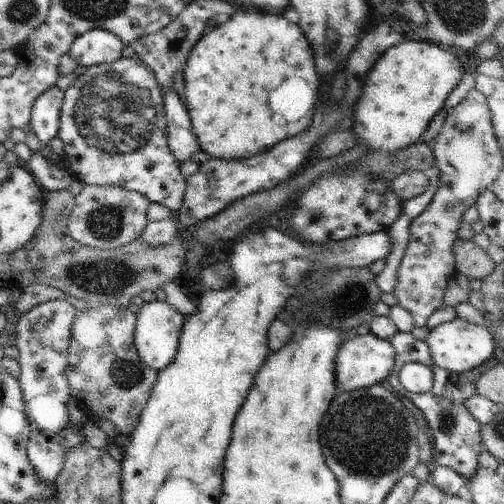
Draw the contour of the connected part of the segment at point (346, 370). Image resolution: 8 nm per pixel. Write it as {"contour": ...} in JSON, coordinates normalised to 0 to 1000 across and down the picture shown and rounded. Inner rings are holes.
{"contour":[[[738,661],[702,669],[702,675],[687,679],[667,706],[667,786],[706,772],[726,774],[768,754],[776,746],[786,700],[788,694],[774,677]]]}

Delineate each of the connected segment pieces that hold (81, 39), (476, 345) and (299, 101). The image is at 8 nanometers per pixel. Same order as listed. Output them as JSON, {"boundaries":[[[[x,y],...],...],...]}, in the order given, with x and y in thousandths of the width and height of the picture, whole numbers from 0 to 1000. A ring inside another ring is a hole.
{"boundaries":[[[[183,58],[159,69],[143,85],[135,107],[157,129],[179,135],[210,125],[222,127],[242,115],[250,89],[216,60]]],[[[909,627],[853,655],[843,679],[849,681],[859,720],[901,742],[921,742],[956,726],[978,708],[984,687],[976,661],[962,645],[946,645]]],[[[472,20],[456,32],[440,36],[438,44],[423,58],[409,62],[407,69],[381,93],[377,107],[371,111],[371,121],[365,131],[365,202],[373,216],[379,244],[393,276],[397,298],[405,298],[421,310],[425,315],[448,315],[448,317],[484,317],[484,313],[496,313],[496,310],[508,310],[540,290],[548,290],[552,282],[560,282],[563,274],[579,274],[595,262],[603,262],[615,246],[619,246],[619,234],[607,234],[607,230],[619,230],[623,226],[623,214],[627,214],[627,187],[635,179],[635,159],[631,159],[631,147],[627,147],[627,135],[623,135],[623,107],[619,107],[619,95],[611,87],[611,79],[603,75],[595,52],[563,40],[563,32],[534,30],[532,26],[512,26],[508,22]],[[571,159],[599,159],[607,163],[611,179],[583,179],[583,187],[567,187],[567,179],[560,179],[560,163],[571,163]]]]}

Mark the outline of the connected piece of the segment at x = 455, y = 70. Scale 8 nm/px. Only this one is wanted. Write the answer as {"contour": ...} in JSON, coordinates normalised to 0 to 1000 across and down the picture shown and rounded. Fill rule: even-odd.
{"contour":[[[806,77],[794,87],[774,93],[750,115],[742,135],[730,143],[734,163],[726,155],[722,183],[702,210],[702,250],[698,250],[698,258],[702,258],[706,274],[722,290],[730,286],[730,294],[762,298],[762,302],[798,298],[817,290],[841,266],[857,234],[883,208],[889,188],[901,179],[907,163],[913,163],[925,141],[913,127],[915,121],[917,117],[905,115],[893,103],[849,81]]]}

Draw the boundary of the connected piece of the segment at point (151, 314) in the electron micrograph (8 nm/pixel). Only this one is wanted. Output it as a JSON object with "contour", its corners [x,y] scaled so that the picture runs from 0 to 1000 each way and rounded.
{"contour":[[[308,593],[298,599],[272,599],[272,645],[268,647],[268,688],[280,716],[312,740],[333,730],[349,710],[355,692],[355,671],[371,625],[357,621],[331,597]]]}

